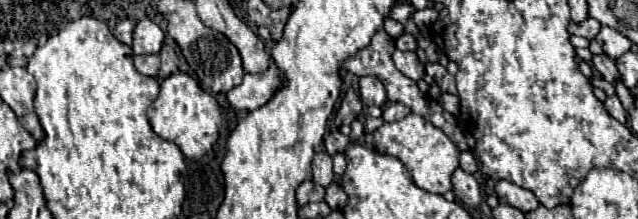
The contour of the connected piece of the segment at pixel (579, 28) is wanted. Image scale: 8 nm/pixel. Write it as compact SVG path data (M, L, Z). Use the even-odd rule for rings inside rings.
M592 17L584 19L582 23L572 23L570 25L570 33L572 35L580 35L580 37L586 37L586 39L594 39L600 31L600 23L594 21Z

